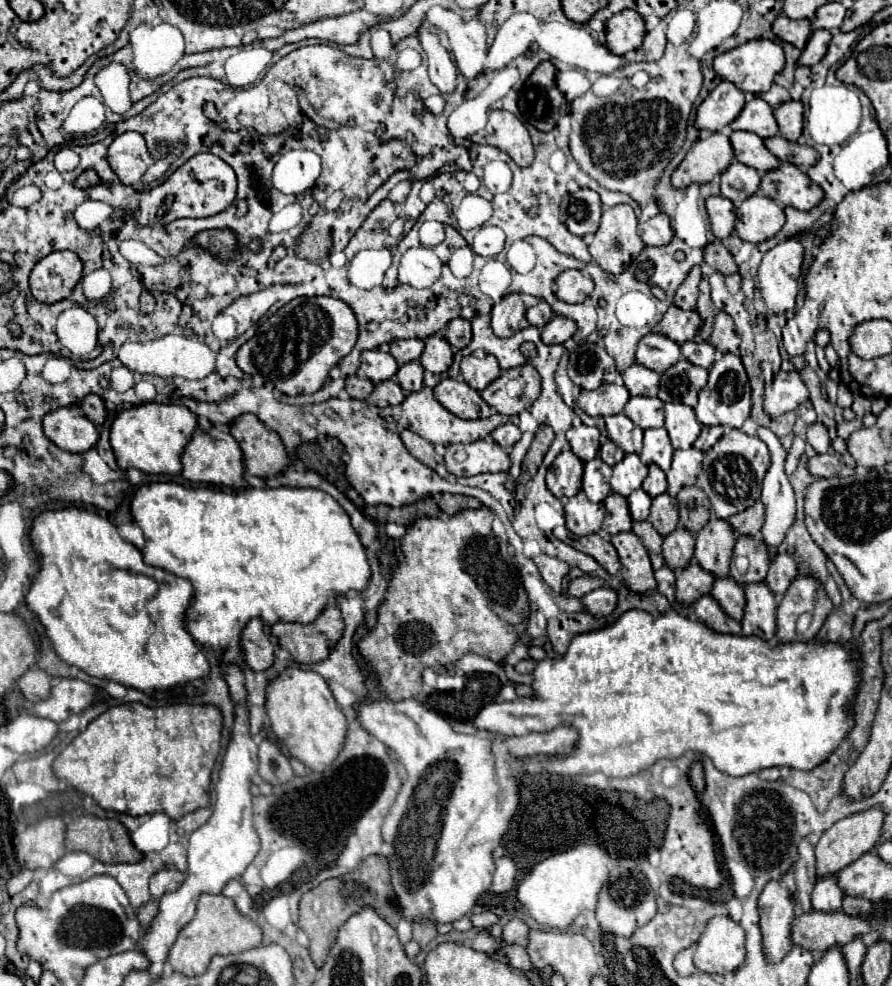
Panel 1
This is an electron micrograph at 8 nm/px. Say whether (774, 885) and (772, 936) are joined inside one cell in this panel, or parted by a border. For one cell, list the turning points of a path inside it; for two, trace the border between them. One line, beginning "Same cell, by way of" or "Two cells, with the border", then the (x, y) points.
Same cell, by way of (774, 911)

